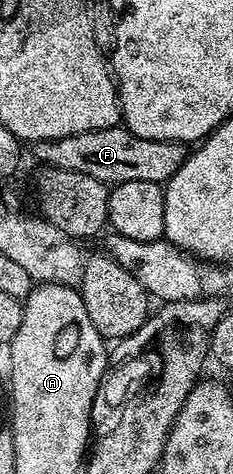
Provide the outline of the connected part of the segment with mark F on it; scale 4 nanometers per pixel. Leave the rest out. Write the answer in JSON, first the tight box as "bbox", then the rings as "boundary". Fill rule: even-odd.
{"bbox":[33,124,189,187],"boundary":[[[122,124],[108,129],[85,131],[81,135],[69,135],[65,139],[36,141],[33,149],[36,159],[41,163],[40,166],[93,175],[93,179],[108,187],[130,181],[163,185],[170,177],[177,175],[189,152],[184,142],[141,139],[130,133]]]}

